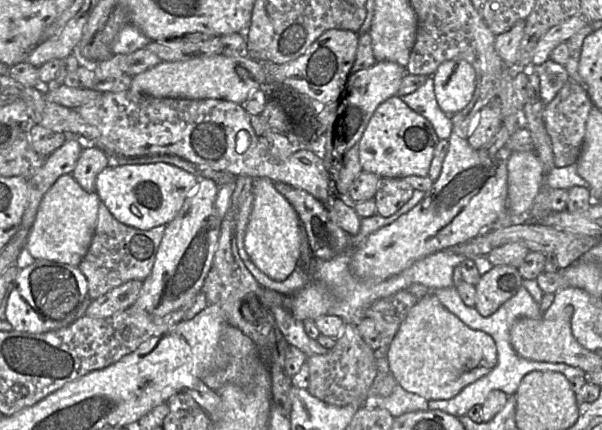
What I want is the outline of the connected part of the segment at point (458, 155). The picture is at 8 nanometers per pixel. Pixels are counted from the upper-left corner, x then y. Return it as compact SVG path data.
M454 132L451 133L448 143L448 152L443 160L441 173L431 189L423 191L424 198L393 223L368 235L363 244L354 249L351 268L357 277L371 281L386 280L428 255L452 248L475 238L486 229L492 229L503 216L508 196L507 160L513 151L507 150L504 146L496 155L488 155L486 151L472 148L466 139L458 137Z

